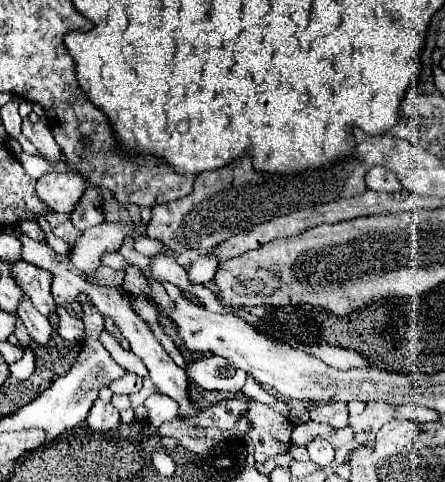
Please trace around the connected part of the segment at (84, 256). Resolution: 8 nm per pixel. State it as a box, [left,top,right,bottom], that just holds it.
[66,222,146,274]

